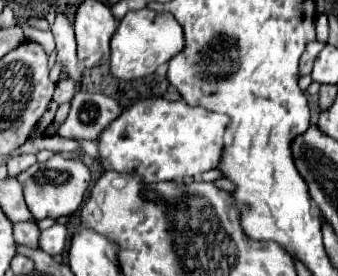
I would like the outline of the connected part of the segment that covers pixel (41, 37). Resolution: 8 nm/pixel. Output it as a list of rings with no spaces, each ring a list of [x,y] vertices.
[[[22,21],[22,23],[18,23],[18,25],[22,27],[24,37],[26,37],[28,41],[40,43],[40,45],[46,49],[46,53],[52,55],[52,51],[54,51],[54,37],[50,35],[48,29],[46,29],[46,31],[42,31],[42,29],[34,29],[34,27],[30,27],[26,21]]]

